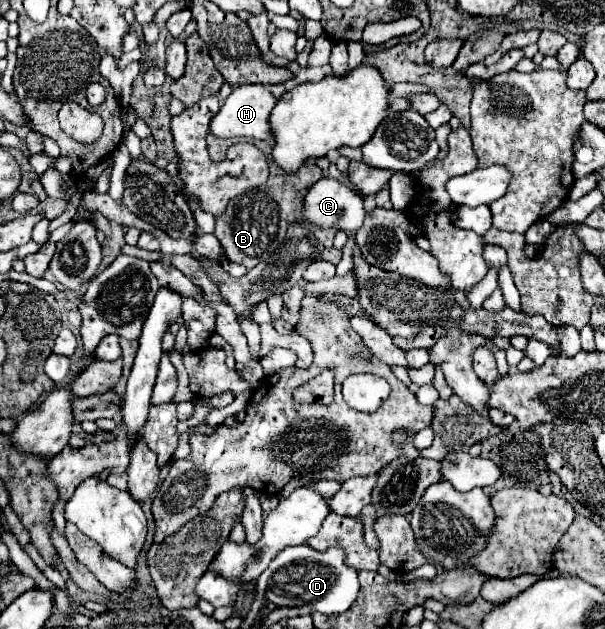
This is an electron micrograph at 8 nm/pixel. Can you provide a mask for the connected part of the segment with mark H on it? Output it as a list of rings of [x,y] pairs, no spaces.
[[[239,85],[225,99],[219,113],[213,117],[209,131],[215,137],[223,137],[223,139],[231,139],[231,137],[269,139],[273,135],[271,125],[269,125],[269,115],[275,105],[277,105],[277,99],[273,97],[273,93],[265,85]]]

